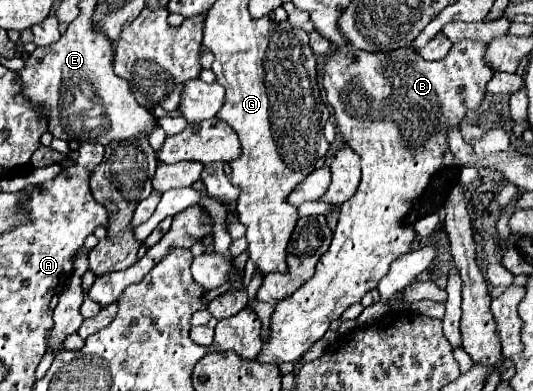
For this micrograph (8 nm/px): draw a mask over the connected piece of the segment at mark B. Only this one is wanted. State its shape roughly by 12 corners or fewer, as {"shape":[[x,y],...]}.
{"shape":[[485,44],[327,56],[361,156],[313,278],[257,362],[297,362],[409,252],[401,218],[479,108]]}

